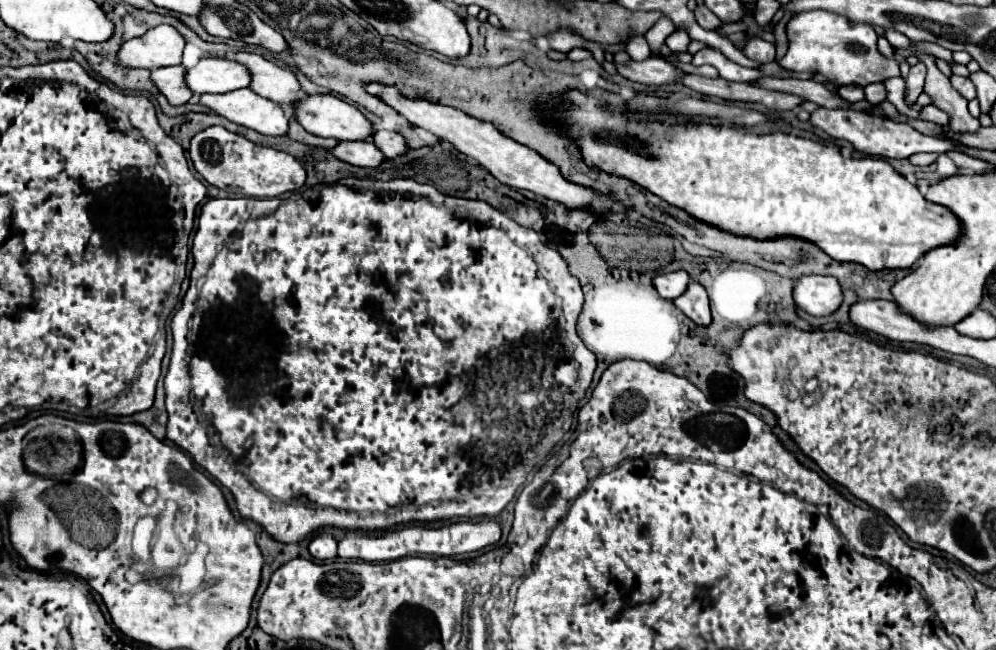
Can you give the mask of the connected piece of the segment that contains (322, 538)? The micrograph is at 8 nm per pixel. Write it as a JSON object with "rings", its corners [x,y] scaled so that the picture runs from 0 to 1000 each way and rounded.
{"rings":[[[320,822],[318,828],[312,831],[310,849],[318,862],[332,862],[338,855],[338,834],[332,822]]]}

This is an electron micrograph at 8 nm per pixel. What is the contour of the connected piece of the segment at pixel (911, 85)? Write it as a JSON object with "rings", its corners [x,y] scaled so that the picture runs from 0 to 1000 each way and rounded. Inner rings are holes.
{"rings":[[[927,95],[915,102],[915,108],[909,120],[909,157],[911,157],[911,163],[917,163],[923,151],[923,145],[927,142],[929,111],[931,111],[931,105],[927,105]]]}

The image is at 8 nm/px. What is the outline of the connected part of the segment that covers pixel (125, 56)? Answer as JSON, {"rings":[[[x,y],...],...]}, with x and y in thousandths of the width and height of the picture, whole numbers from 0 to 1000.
{"rings":[[[160,37],[146,49],[144,58],[134,58],[119,77],[119,98],[132,105],[164,105],[182,98],[186,58],[170,37]]]}

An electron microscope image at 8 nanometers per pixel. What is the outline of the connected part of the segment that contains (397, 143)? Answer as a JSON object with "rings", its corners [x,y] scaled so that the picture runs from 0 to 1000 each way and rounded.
{"rings":[[[377,200],[377,225],[387,234],[389,243],[399,243],[411,234],[409,215],[399,206],[399,203],[389,203],[389,200]]]}

